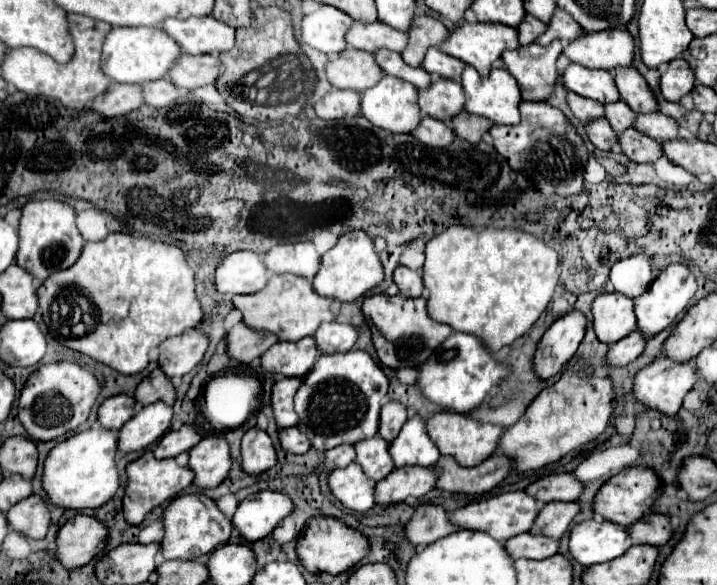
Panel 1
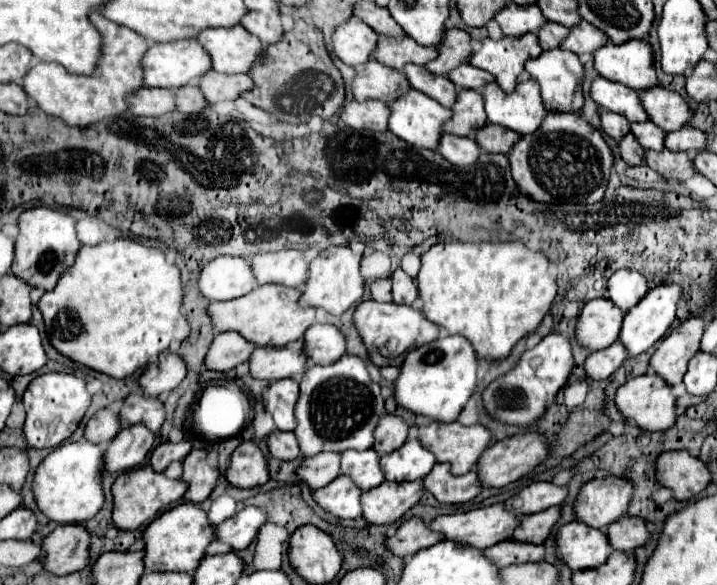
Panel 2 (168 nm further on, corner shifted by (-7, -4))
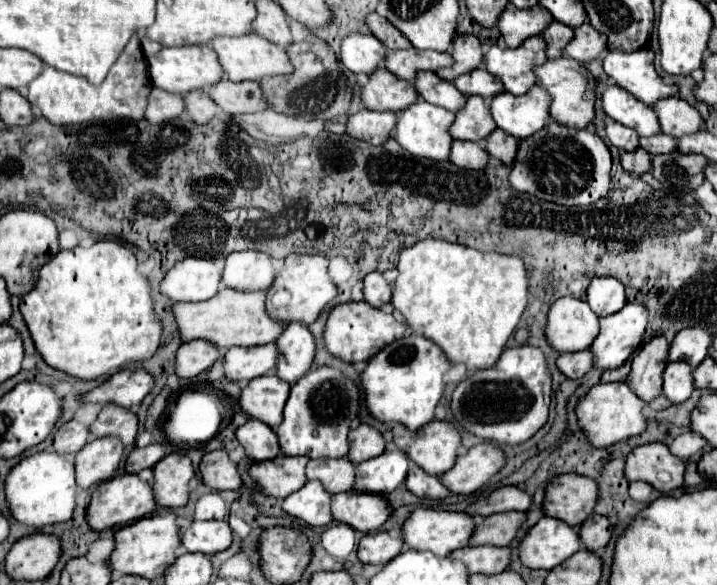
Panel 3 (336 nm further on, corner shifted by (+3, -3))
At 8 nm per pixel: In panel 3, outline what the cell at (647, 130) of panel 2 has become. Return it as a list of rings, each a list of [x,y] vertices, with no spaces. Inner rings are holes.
[[[653,134],[649,138],[639,138],[639,146],[645,148],[649,154],[665,154],[665,152],[673,152],[673,144],[675,138],[667,136],[667,134]]]

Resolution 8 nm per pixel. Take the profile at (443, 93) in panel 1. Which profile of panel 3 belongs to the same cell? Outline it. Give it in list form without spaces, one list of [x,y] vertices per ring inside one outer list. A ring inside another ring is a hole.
[[[467,96],[467,102],[455,114],[455,122],[449,126],[449,134],[457,140],[483,142],[495,126],[497,124],[493,124],[485,100],[481,96]]]

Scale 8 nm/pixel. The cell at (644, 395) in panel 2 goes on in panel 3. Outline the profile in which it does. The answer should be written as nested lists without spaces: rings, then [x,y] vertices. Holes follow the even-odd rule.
[[[611,382],[593,386],[585,398],[577,402],[577,418],[593,446],[611,446],[631,436],[645,432],[647,418],[643,414],[645,402],[629,388],[627,382]]]

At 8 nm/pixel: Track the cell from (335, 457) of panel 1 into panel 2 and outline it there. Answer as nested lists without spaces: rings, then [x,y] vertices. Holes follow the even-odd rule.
[[[319,453],[311,459],[303,459],[297,469],[297,477],[313,491],[331,483],[337,475],[339,475],[339,453]]]

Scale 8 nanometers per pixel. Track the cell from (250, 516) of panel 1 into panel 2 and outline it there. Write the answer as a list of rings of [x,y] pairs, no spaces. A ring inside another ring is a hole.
[[[245,507],[231,519],[215,525],[215,541],[227,543],[233,551],[245,549],[257,535],[259,527],[267,521],[259,507]]]

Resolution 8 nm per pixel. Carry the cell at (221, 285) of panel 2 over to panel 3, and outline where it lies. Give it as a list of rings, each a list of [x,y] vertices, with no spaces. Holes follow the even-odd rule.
[[[185,258],[177,262],[161,282],[161,292],[175,302],[201,302],[213,298],[221,288],[223,266],[207,258]]]

